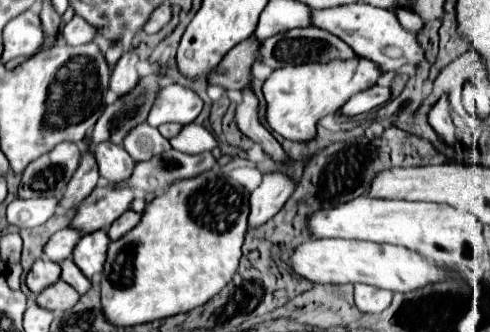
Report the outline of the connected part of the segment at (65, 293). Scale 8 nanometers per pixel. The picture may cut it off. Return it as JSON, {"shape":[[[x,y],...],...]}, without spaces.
{"shape":[[[56,281],[36,297],[36,303],[48,311],[66,311],[74,307],[78,299],[80,295],[70,285],[66,285],[64,281]]]}

